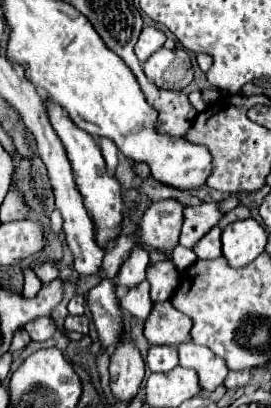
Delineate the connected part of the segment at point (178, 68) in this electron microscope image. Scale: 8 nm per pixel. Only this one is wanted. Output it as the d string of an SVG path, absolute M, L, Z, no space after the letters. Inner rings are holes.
M161 48L143 64L145 76L163 90L183 90L193 80L191 58L183 48Z

